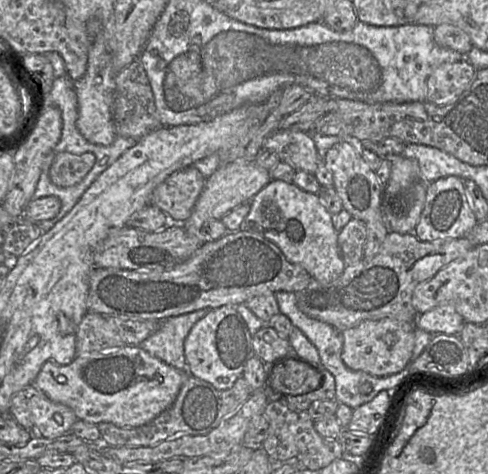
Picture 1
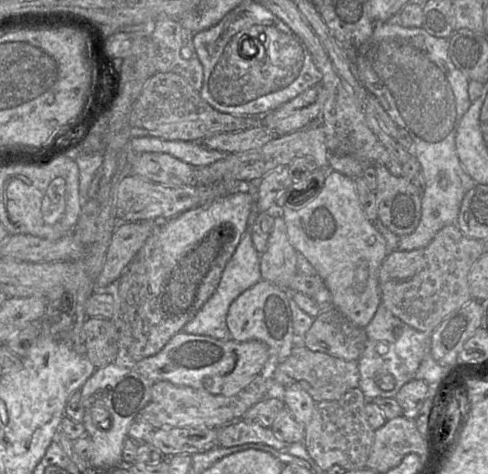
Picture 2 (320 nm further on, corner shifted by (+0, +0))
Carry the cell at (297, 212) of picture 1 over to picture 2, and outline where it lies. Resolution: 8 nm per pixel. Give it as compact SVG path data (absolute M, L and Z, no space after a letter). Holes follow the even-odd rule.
M337 171L328 173L314 197L303 203L287 203L280 209L289 241L303 254L329 289L333 307L359 327L365 327L382 303L379 288L379 270L387 256L387 244L382 234L364 214L357 195L355 179Z

